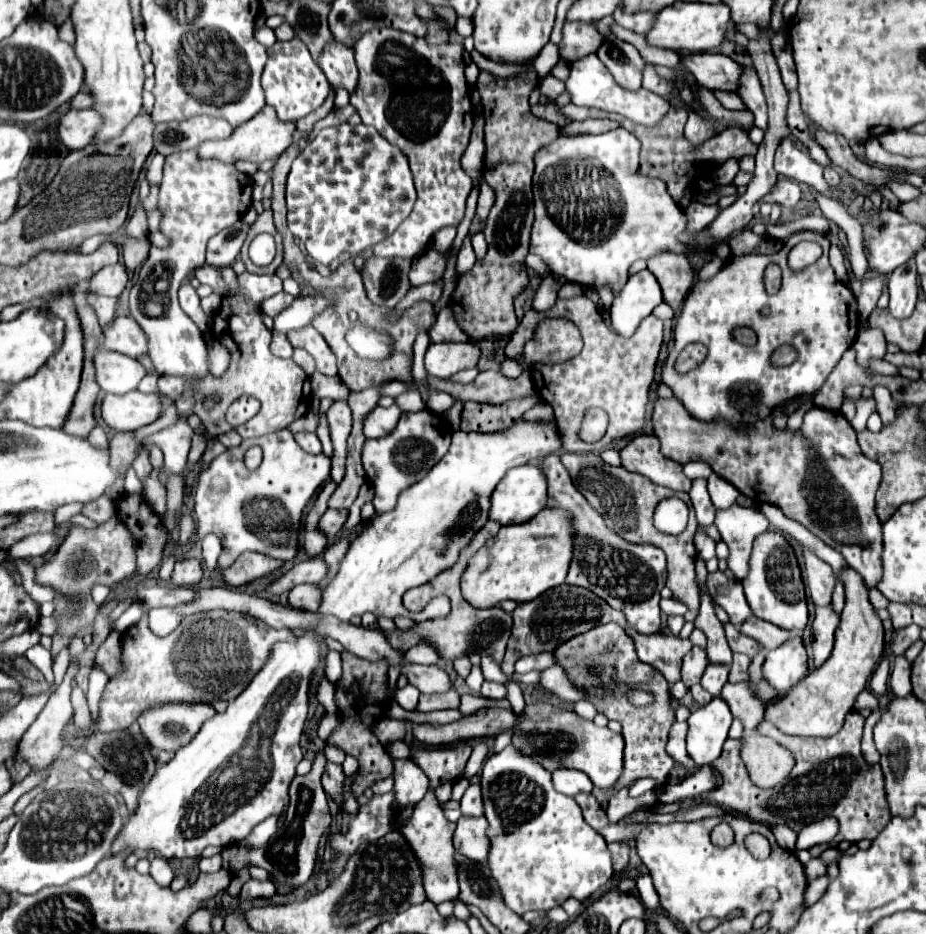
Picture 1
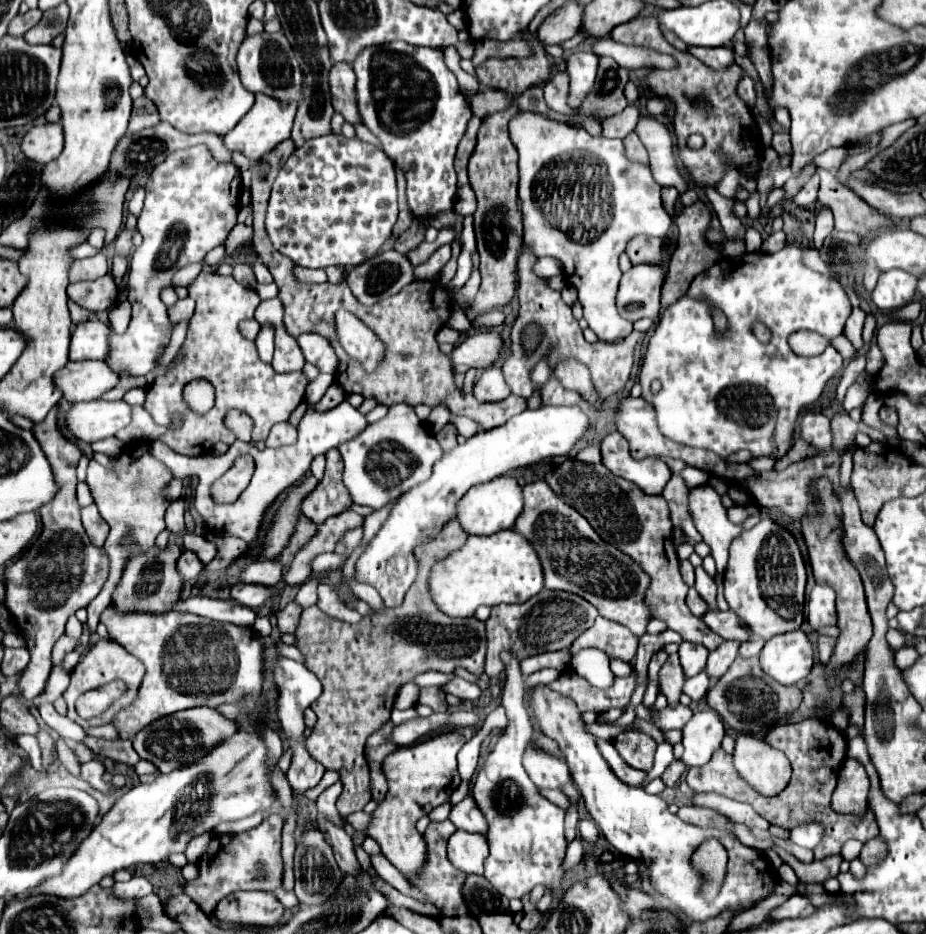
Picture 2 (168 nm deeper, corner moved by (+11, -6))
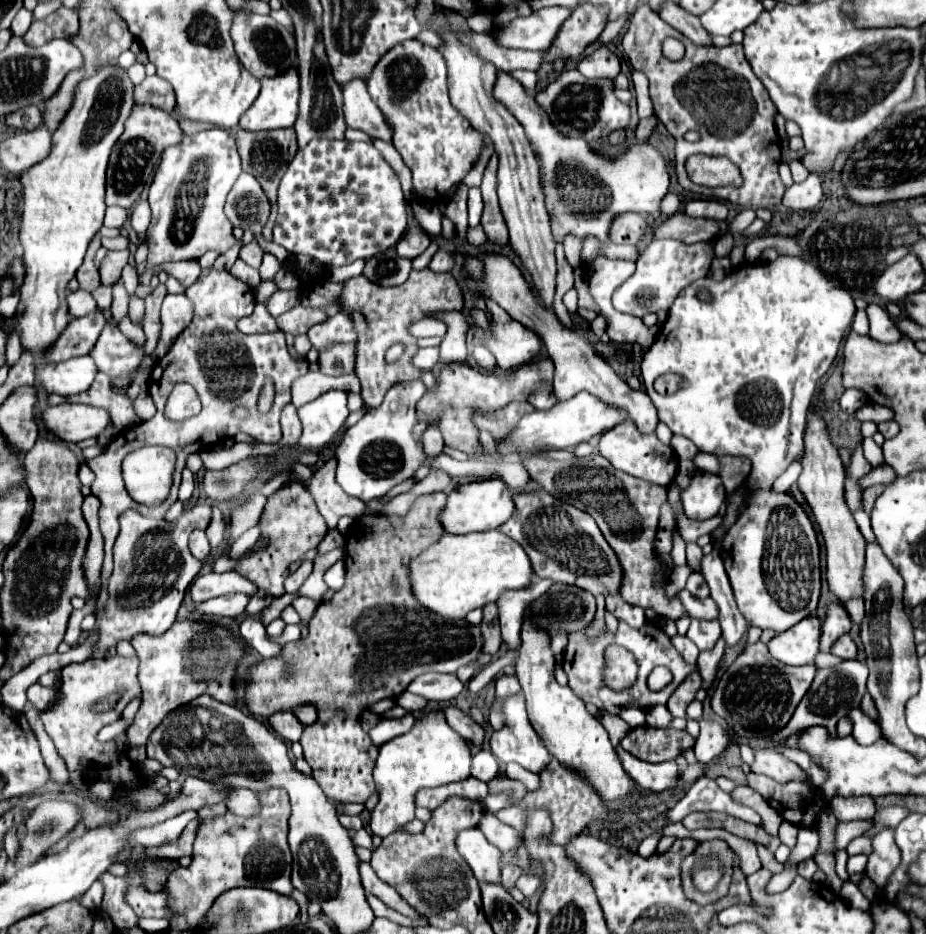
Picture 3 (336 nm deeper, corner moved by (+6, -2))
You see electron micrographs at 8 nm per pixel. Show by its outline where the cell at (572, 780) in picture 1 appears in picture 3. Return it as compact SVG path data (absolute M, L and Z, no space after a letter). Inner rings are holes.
M515 694L515 696L507 696L499 710L503 712L503 718L505 718L505 726L497 732L493 732L491 736L491 752L495 754L495 758L503 764L507 762L517 762L521 764L523 768L531 770L531 772L539 772L547 766L547 762L551 762L551 756L547 752L547 748L543 746L543 740L537 736L537 732L533 730L529 718L527 718L527 712L525 712L525 702L523 702L523 696L521 694Z

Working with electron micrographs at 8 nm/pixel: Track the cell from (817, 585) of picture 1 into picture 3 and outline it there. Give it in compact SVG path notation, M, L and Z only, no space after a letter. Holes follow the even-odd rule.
M829 602L825 606L823 618L823 636L821 636L821 652L829 652L835 640L843 634L851 632L851 618L847 610L839 602Z

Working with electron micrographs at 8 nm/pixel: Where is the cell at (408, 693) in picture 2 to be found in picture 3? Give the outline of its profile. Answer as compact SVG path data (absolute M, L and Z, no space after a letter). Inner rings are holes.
M427 672L417 676L409 686L409 692L419 694L427 700L437 700L445 702L451 698L457 698L459 692L463 690L463 684L455 674L437 674L437 672Z

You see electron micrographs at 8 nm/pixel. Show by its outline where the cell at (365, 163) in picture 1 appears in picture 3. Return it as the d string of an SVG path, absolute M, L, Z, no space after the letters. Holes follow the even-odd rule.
M311 140L291 160L277 194L277 222L273 240L293 254L307 254L321 264L343 266L357 258L371 258L395 246L407 230L407 210L401 184L393 168L383 160L375 146L347 140Z

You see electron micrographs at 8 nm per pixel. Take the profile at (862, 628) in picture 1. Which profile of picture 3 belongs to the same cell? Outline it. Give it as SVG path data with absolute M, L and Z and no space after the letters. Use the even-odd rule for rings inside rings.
M809 414L807 430L805 430L805 454L801 458L803 472L799 476L799 488L809 502L819 530L823 534L823 542L827 548L827 582L831 592L845 604L853 596L863 596L863 562L865 562L865 538L855 524L847 504L845 504L845 468L839 456L839 450L833 446L829 438L829 430L825 420L819 414Z

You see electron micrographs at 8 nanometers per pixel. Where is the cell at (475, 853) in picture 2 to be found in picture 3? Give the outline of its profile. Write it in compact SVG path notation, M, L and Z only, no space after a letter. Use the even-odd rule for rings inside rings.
M479 828L463 830L457 838L457 848L461 856L467 860L467 864L471 866L479 882L499 882L501 880L501 868L499 868L501 852L483 836Z

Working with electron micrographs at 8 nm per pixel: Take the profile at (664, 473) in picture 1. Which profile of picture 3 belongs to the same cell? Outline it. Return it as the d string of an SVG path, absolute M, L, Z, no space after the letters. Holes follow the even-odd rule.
M625 420L621 424L617 424L615 428L607 430L601 440L599 440L599 452L617 468L623 470L631 476L637 476L641 480L647 480L651 484L659 484L659 486L667 486L673 482L675 474L677 474L677 456L673 452L671 446L665 446L657 440L655 434L639 434L635 422Z

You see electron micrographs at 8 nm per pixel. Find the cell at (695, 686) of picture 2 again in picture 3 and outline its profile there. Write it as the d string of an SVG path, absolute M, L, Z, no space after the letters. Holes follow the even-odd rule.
M719 638L717 644L715 644L711 650L699 652L697 664L699 664L699 672L701 672L703 680L705 680L705 688L711 686L711 682L713 682L713 678L715 678L715 674L717 674L717 666L719 666L719 660L721 660L723 652L725 652L725 642L723 642L723 638Z

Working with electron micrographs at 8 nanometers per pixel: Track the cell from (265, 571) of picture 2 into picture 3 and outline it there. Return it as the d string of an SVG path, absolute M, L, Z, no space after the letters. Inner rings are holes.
M235 570L223 572L223 574L205 572L205 574L197 576L189 586L189 594L191 594L193 602L205 602L209 598L233 594L233 592L253 596L257 592L257 588L253 586L253 582L243 578L241 574L235 574Z

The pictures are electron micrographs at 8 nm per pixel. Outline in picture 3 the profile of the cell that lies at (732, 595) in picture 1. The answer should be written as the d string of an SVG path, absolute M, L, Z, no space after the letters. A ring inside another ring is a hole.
M687 542L687 566L689 566L689 568L695 568L695 570L697 570L697 568L699 568L697 564L701 562L701 560L699 560L701 556L703 556L701 548L699 548L699 546L695 544L695 542Z

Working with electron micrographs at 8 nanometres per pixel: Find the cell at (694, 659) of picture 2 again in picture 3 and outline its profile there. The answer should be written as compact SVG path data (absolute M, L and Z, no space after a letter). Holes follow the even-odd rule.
M691 620L691 626L687 630L687 638L691 638L699 650L711 650L715 642L721 636L719 622L703 622L703 620Z

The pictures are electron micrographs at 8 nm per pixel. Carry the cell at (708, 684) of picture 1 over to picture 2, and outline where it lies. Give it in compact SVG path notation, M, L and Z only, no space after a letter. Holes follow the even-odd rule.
M726 640L714 652L710 652L708 662L706 662L706 668L704 668L704 672L708 674L710 680L718 680L728 670L728 666L738 656L738 646L740 646L738 642Z

